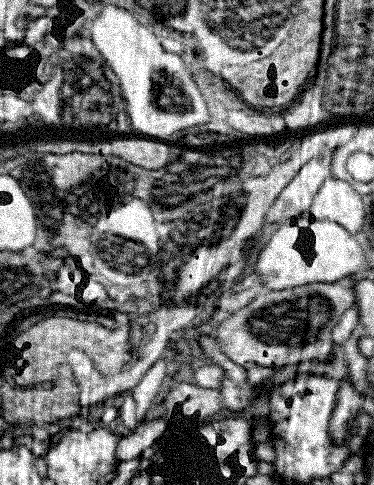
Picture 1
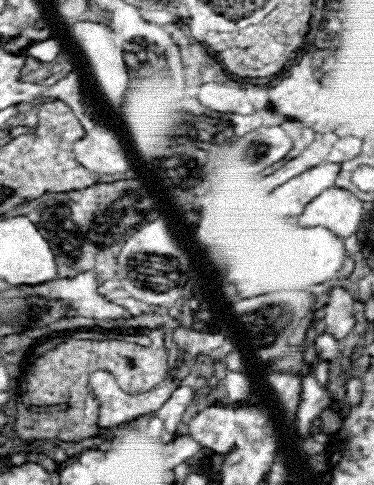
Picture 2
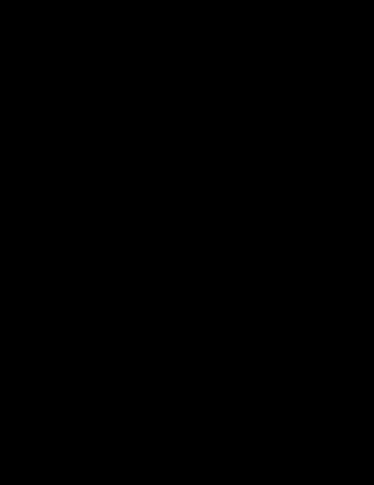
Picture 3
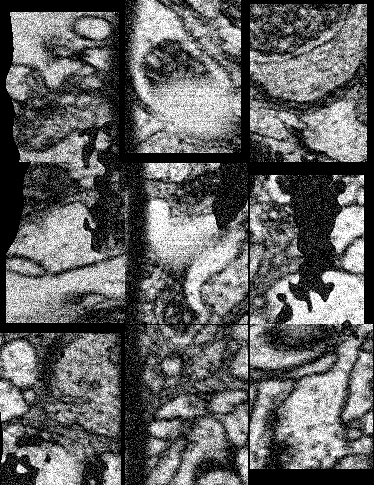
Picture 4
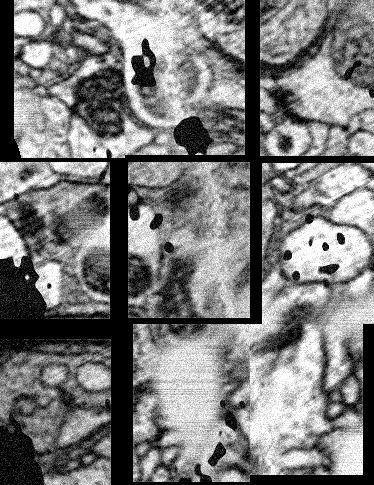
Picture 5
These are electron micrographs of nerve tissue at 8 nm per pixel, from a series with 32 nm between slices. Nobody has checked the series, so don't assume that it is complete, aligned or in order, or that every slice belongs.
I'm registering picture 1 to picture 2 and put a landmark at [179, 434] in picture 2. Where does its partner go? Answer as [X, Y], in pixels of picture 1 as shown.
[150, 413]

